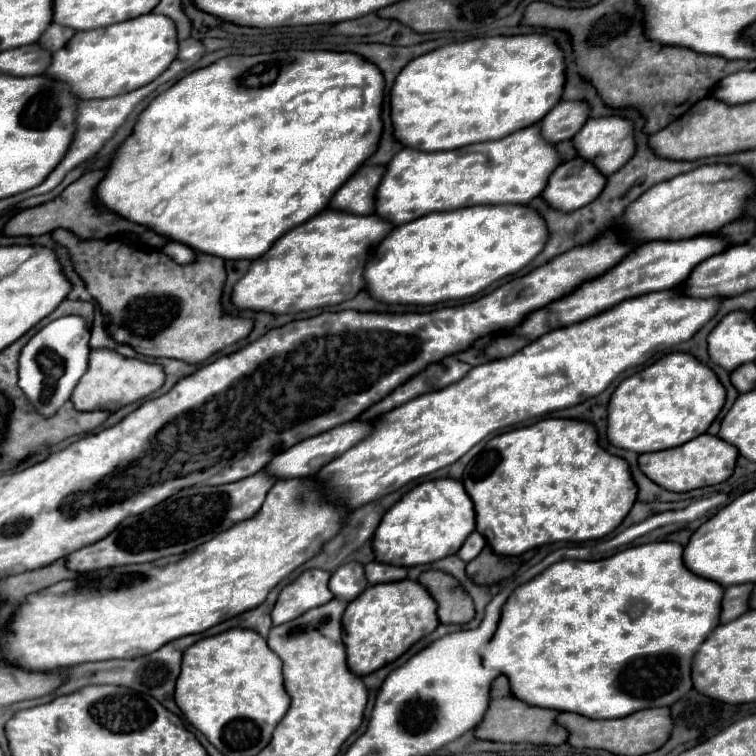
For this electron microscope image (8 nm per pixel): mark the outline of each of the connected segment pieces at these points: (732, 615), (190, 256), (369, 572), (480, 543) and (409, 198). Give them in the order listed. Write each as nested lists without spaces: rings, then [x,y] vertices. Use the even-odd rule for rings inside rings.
[[[740,584],[740,586],[724,588],[720,624],[736,620],[740,614],[744,614],[748,610],[748,594],[750,592],[752,592],[752,584]]]
[[[166,242],[162,246],[162,252],[166,252],[170,258],[174,258],[178,264],[190,264],[198,258],[192,248],[188,248],[184,244],[178,244],[178,242]]]
[[[368,562],[366,566],[366,578],[370,584],[380,584],[380,582],[396,582],[396,580],[404,580],[408,574],[408,568],[404,566],[392,566],[392,564],[384,564],[384,562]]]
[[[472,532],[472,534],[468,536],[468,540],[464,542],[464,546],[458,550],[458,556],[460,556],[464,562],[470,562],[470,560],[474,560],[474,558],[482,552],[484,546],[486,546],[484,536],[478,534],[478,532]]]
[[[536,124],[502,140],[472,144],[448,152],[416,152],[404,148],[386,166],[384,178],[376,188],[376,214],[392,226],[400,226],[430,212],[480,204],[528,204],[542,194],[548,174],[552,174],[558,164],[560,158],[556,148],[540,138]]]

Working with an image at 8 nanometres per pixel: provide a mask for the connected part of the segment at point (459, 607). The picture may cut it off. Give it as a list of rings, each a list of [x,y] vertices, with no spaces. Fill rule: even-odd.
[[[426,570],[420,574],[418,582],[424,584],[426,590],[432,594],[432,598],[438,602],[438,618],[442,624],[466,624],[474,618],[474,602],[454,576],[440,570]]]

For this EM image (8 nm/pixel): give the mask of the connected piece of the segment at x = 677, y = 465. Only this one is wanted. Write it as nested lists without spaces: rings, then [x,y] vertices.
[[[704,434],[704,436],[698,436],[682,446],[676,446],[676,448],[642,454],[638,458],[638,462],[640,462],[642,472],[650,480],[660,484],[662,488],[674,490],[674,492],[686,492],[686,490],[712,486],[712,484],[720,484],[720,482],[728,480],[734,472],[736,458],[738,458],[738,450],[732,444],[720,440],[718,436]]]

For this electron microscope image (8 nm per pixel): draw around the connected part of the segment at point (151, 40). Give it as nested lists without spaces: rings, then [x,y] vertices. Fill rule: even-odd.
[[[146,14],[134,20],[112,24],[100,30],[76,32],[62,50],[52,54],[46,78],[62,80],[80,100],[110,98],[132,92],[158,78],[178,54],[174,22],[160,14]]]

